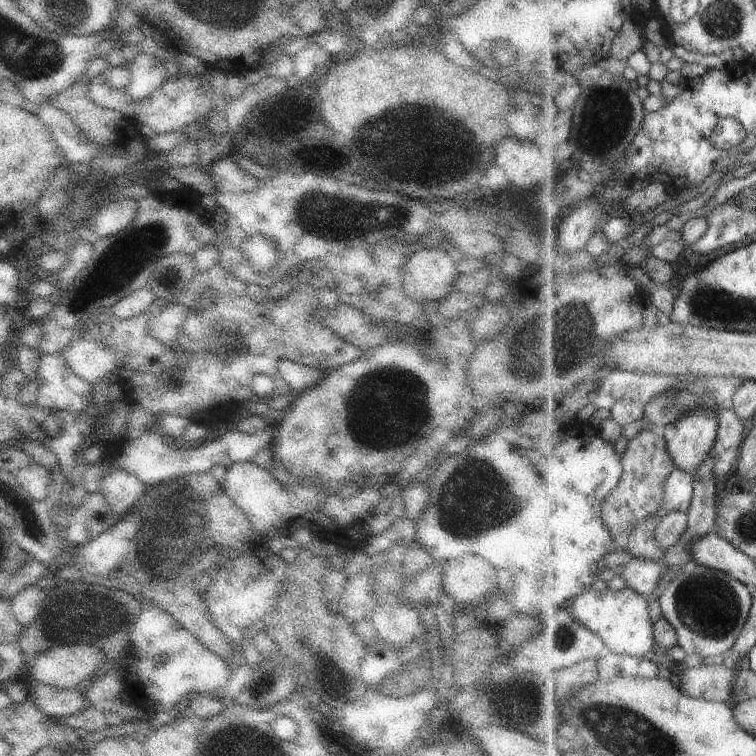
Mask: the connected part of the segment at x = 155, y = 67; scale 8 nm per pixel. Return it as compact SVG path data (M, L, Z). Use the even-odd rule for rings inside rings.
M141 53L129 66L132 79L124 89L129 98L136 104L151 96L167 81L167 68L154 56Z

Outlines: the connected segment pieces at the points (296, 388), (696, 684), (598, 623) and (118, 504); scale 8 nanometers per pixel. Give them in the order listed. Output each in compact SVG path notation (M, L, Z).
M283 359L279 364L280 377L291 387L294 396L307 392L326 376L326 373L318 368L294 363L290 360Z
M700 665L698 668L682 668L682 693L696 699L732 701L738 667L724 665Z
M627 587L622 590L588 588L581 596L568 604L576 619L596 632L613 653L648 657L660 653L655 624L650 612L650 600Z
M118 468L110 475L102 476L101 494L116 517L128 517L130 510L147 494L148 488L134 474Z

